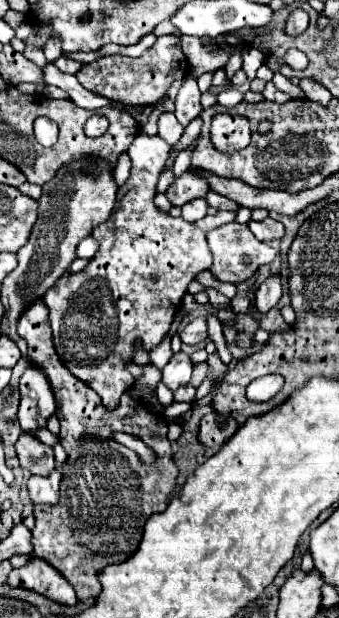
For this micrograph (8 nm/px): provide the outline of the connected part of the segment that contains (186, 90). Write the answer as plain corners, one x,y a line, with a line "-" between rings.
186,74
184,76
184,82
178,90
178,96
176,96
176,108
174,108
174,114
178,118
178,122
182,126
188,126
194,118
198,118
202,114
202,106
200,106
200,90
198,90
198,84
196,84
196,78
192,74

